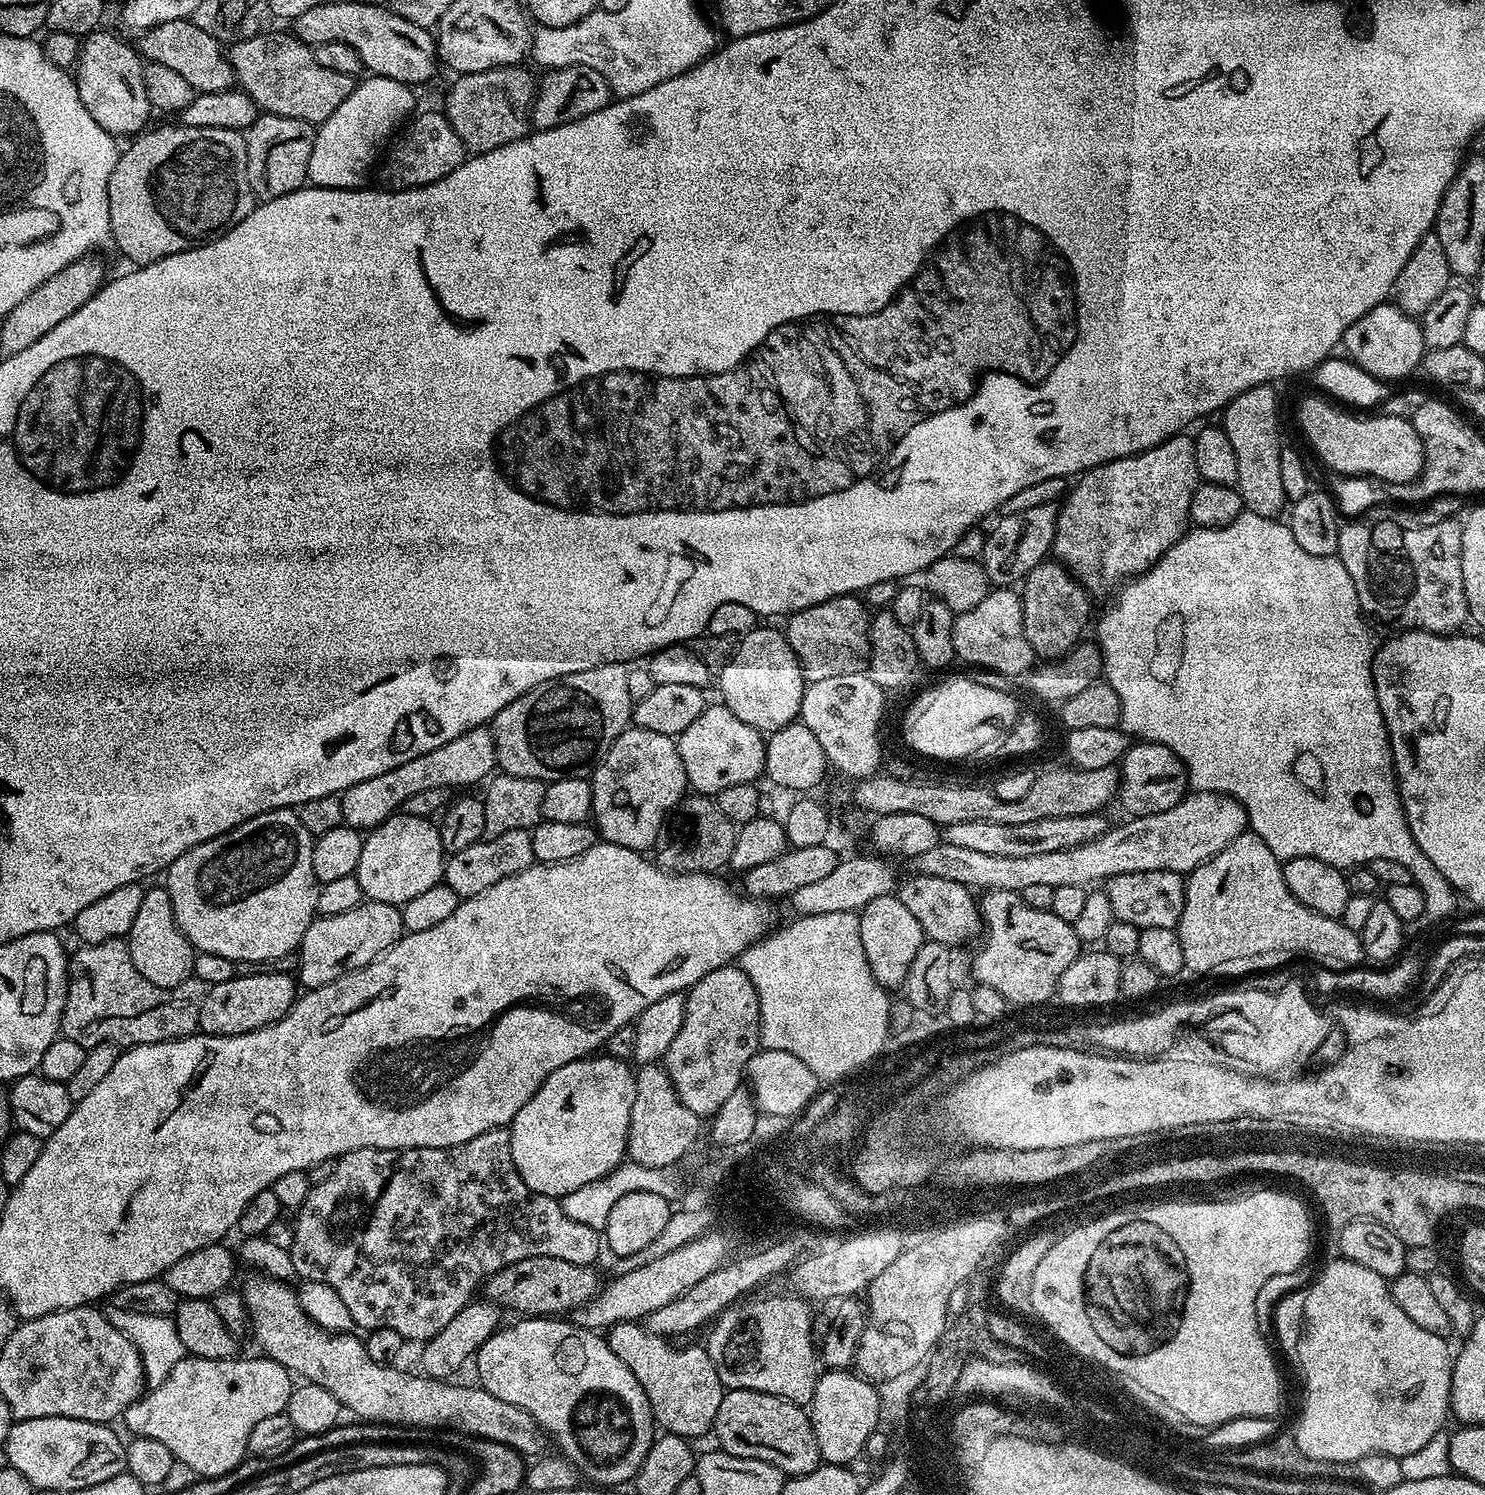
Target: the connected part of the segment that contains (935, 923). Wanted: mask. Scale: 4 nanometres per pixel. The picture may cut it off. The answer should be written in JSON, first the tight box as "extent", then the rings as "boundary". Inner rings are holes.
{"extent":[898,874,981,946],"boundary":[[[912,874],[905,884],[903,881],[899,885],[898,895],[902,906],[906,906],[906,910],[910,910],[914,918],[918,918],[918,926],[922,926],[927,939],[957,946],[956,944],[964,944],[967,940],[975,941],[981,931],[977,897],[964,884],[946,882],[946,878]]]}

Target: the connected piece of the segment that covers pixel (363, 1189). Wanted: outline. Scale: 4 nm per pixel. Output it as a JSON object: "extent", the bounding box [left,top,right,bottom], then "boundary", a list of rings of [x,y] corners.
{"extent":[290,1127,602,1342],"boundary":[[[507,1127],[491,1128],[486,1134],[478,1134],[470,1138],[470,1142],[453,1148],[356,1148],[353,1152],[339,1157],[332,1166],[332,1173],[321,1184],[313,1183],[306,1202],[295,1213],[294,1240],[290,1251],[292,1271],[297,1277],[302,1276],[305,1281],[325,1283],[326,1286],[333,1287],[350,1310],[350,1316],[357,1329],[389,1328],[398,1330],[398,1334],[402,1334],[405,1341],[427,1342],[455,1318],[458,1310],[470,1303],[477,1295],[475,1292],[478,1292],[489,1276],[493,1276],[507,1264],[513,1264],[522,1258],[545,1256],[592,1266],[597,1263],[595,1260],[600,1256],[600,1248],[602,1252],[601,1233],[595,1232],[583,1222],[574,1222],[566,1218],[566,1214],[562,1214],[562,1206],[557,1197],[538,1194],[530,1190],[526,1182],[522,1182],[512,1161],[512,1134]]]}

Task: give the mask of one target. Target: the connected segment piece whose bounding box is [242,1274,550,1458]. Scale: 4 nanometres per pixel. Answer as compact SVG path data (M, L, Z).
M256 1274L258 1276L252 1276L242 1286L242 1293L244 1298L245 1310L247 1312L247 1323L250 1325L250 1332L256 1335L256 1340L260 1343L260 1348L267 1359L278 1362L282 1367L291 1370L297 1377L303 1378L309 1384L317 1384L322 1386L326 1390L330 1390L330 1394L334 1394L334 1398L338 1398L341 1409L353 1412L353 1417L359 1418L364 1422L379 1422L385 1426L407 1426L410 1428L423 1428L425 1430L431 1430L431 1428L444 1428L443 1430L455 1430L461 1434L467 1434L470 1436L481 1436L482 1438L490 1438L494 1442L502 1442L506 1446L510 1446L514 1450L518 1450L521 1456L525 1458L535 1458L545 1451L544 1447L549 1447L550 1440L546 1435L543 1428L541 1428L538 1421L536 1421L530 1413L526 1410L522 1410L518 1406L514 1406L510 1402L502 1402L502 1398L494 1398L494 1394L490 1394L486 1389L473 1386L473 1388L463 1388L460 1384L452 1384L456 1382L449 1382L448 1380L433 1380L430 1376L420 1375L415 1376L412 1372L403 1372L402 1369L396 1368L400 1366L389 1366L386 1364L379 1364L374 1362L374 1358L370 1358L370 1354L366 1354L366 1346L364 1340L361 1337L354 1336L355 1334L349 1334L347 1331L328 1331L326 1328L321 1328L319 1324L311 1319L303 1311L298 1303L298 1292L295 1287L287 1288L283 1279L272 1279L267 1274Z

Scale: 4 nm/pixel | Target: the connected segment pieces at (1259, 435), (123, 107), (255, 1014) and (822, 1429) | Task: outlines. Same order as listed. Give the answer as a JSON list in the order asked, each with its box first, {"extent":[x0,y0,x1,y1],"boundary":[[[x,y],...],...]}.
[{"extent":[1222,384,1286,517],"boundary":[[[1259,384],[1234,398],[1222,409],[1222,427],[1234,446],[1238,462],[1238,478],[1234,485],[1245,509],[1259,516],[1279,517],[1285,511],[1286,497],[1282,490],[1282,458],[1280,450],[1280,416],[1276,413],[1276,392],[1272,384]]]},{"extent":[75,29,152,138],"boundary":[[[97,29],[91,35],[83,39],[81,45],[80,58],[76,63],[75,75],[76,88],[79,90],[79,98],[82,104],[86,106],[87,112],[98,126],[112,134],[113,137],[121,138],[126,134],[129,136],[141,133],[147,125],[146,122],[152,115],[152,107],[146,95],[146,86],[144,78],[144,66],[139,53],[132,49],[120,39],[116,38],[110,32],[104,32],[105,29]]]},{"extent":[201,972,298,1036],"boundary":[[[270,972],[253,976],[235,976],[230,982],[209,987],[206,1002],[202,1002],[201,1033],[209,1036],[237,1036],[258,1030],[282,1019],[298,999],[298,984],[289,973]]]},{"extent":[810,1370,879,1466],"boundary":[[[828,1370],[816,1381],[816,1389],[812,1395],[810,1415],[814,1434],[818,1438],[818,1450],[821,1461],[841,1466],[851,1465],[856,1455],[863,1453],[868,1447],[868,1439],[872,1432],[877,1431],[879,1422],[879,1394],[877,1385],[871,1380],[852,1370]]]}]

